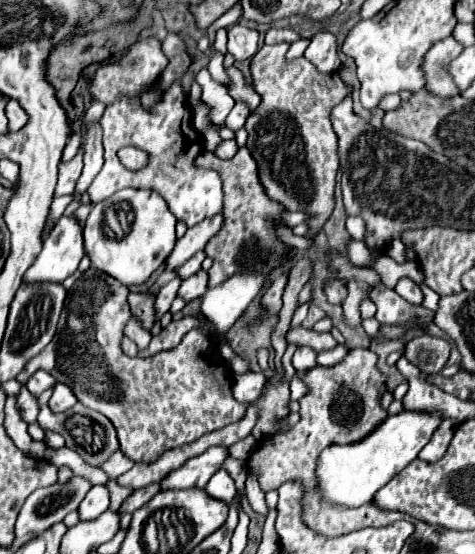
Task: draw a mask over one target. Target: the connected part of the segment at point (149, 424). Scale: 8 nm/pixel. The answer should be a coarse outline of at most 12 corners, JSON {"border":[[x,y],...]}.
{"border":[[88,268],[24,366],[112,420],[128,458],[238,422],[216,342],[126,356],[128,288]]}

